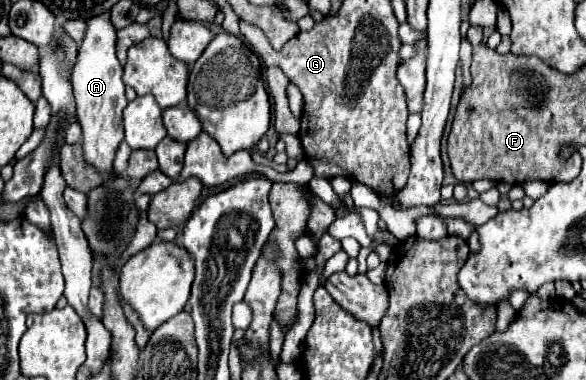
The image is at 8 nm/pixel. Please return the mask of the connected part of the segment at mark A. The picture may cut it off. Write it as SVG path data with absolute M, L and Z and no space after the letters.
M93 16L87 22L87 34L79 46L77 64L73 68L73 88L77 100L77 120L83 128L83 160L101 174L109 172L115 152L123 142L123 118L121 112L127 106L123 68L115 56L115 28L105 16Z

